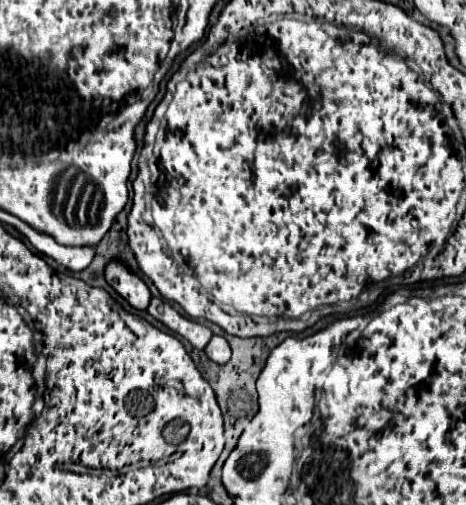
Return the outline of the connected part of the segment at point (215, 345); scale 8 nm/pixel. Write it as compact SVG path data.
M213 336L205 346L205 354L217 364L225 364L231 356L231 348L223 336Z

